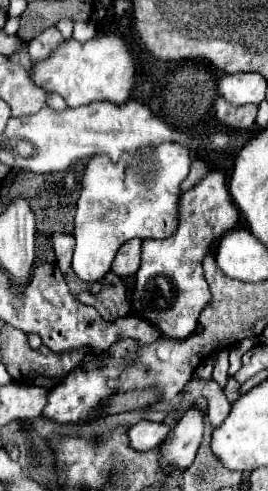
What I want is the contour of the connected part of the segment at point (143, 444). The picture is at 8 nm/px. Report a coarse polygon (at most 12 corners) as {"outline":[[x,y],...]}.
{"outline":[[165,423],[133,427],[133,449],[151,451],[165,437]]}

